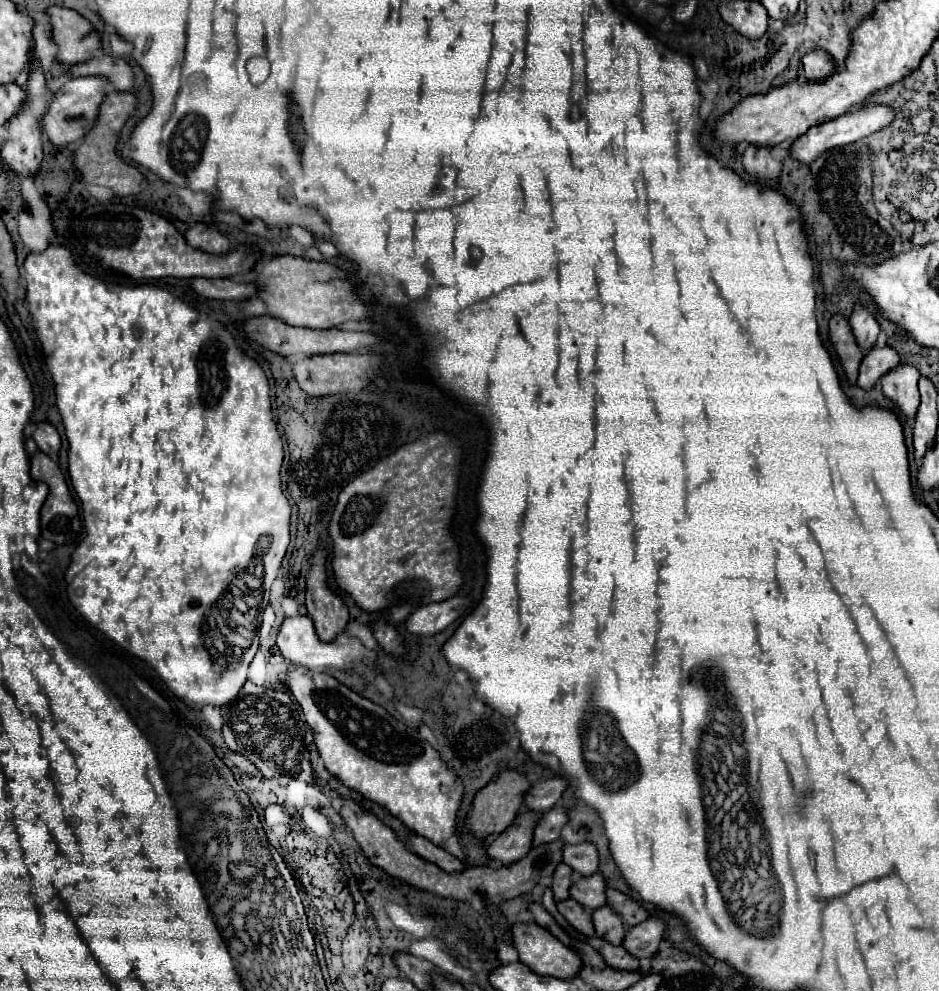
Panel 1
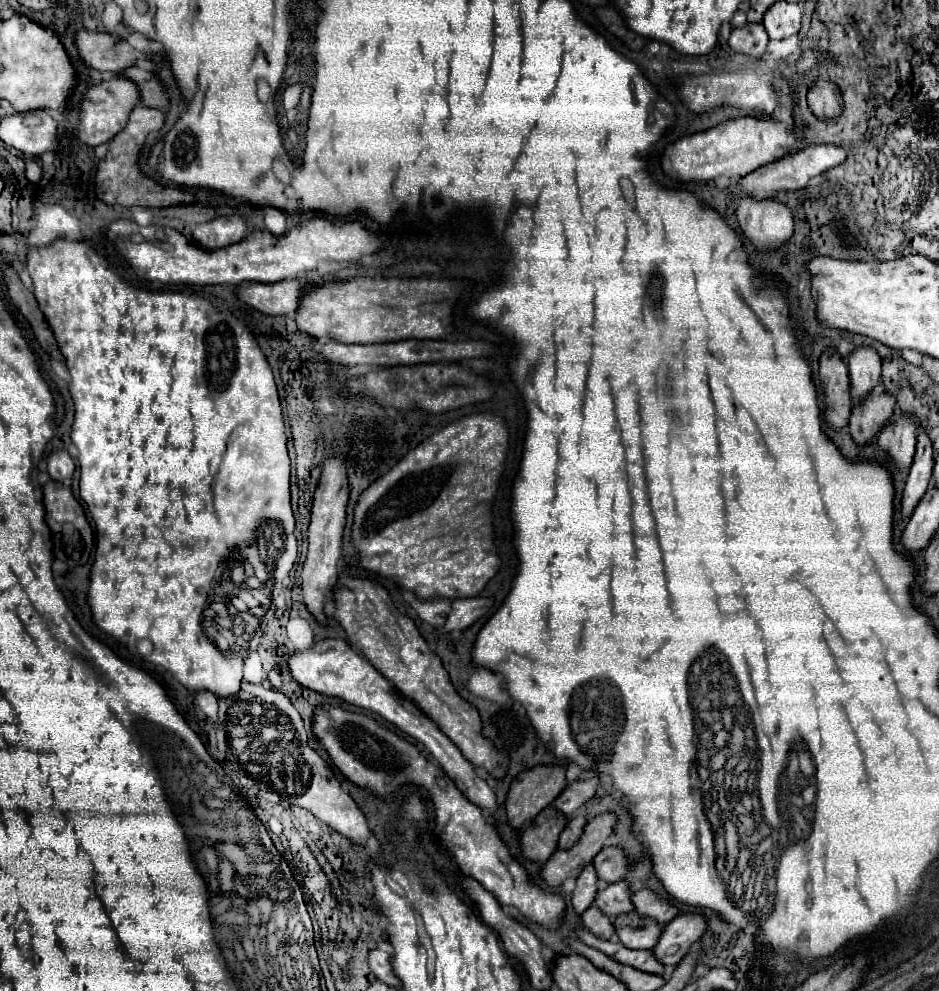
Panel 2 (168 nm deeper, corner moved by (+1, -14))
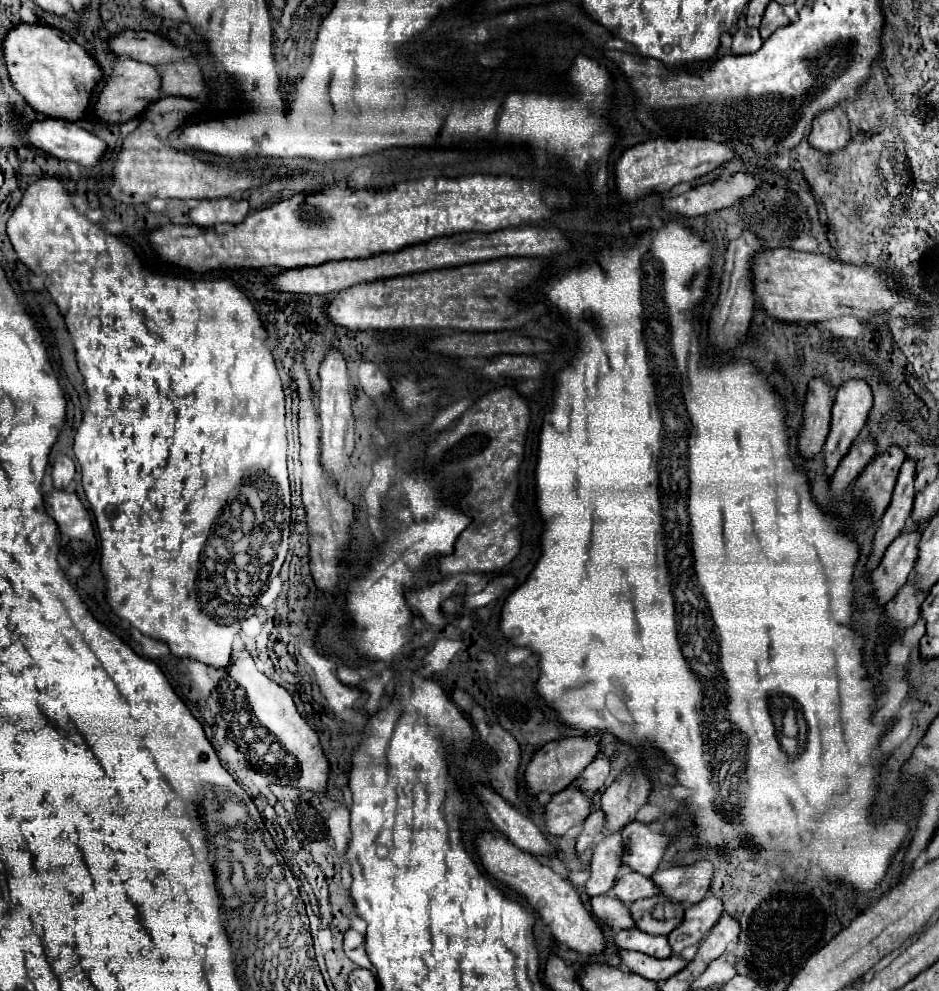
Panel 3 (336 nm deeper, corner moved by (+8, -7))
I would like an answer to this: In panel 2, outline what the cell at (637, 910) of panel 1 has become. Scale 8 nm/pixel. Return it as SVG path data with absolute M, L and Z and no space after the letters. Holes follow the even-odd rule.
M640 890L638 894L632 894L630 900L634 900L634 908L640 916L652 918L660 926L664 926L666 922L670 922L678 914L678 910L674 906L670 906L666 900L660 900L650 890Z

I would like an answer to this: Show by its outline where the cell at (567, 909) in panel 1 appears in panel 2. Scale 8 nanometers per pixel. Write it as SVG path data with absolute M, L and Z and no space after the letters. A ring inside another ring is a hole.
M590 906L584 914L582 914L582 924L588 932L592 932L594 936L602 938L602 932L604 932L604 940L616 940L616 934L614 934L614 926L612 926L612 920L608 916L604 916L596 906Z

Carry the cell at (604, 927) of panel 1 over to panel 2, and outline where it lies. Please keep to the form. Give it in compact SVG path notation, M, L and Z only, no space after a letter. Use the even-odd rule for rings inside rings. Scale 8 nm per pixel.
M636 912L616 916L612 924L618 940L626 944L626 948L634 948L634 950L636 948L650 950L658 942L658 936L662 932L662 928L654 920L638 916Z

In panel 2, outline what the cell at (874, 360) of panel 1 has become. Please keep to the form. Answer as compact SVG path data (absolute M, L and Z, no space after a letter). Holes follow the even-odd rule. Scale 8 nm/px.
M878 386L870 396L862 398L850 414L850 434L858 444L866 444L892 418L894 396Z

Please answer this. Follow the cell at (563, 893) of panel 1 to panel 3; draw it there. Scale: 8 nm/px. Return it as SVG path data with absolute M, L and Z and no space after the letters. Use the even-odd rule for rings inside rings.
M621 831L603 837L601 843L593 851L591 859L591 879L585 885L585 891L595 897L595 895L605 895L613 889L617 873L621 869L621 857L623 857L623 837Z

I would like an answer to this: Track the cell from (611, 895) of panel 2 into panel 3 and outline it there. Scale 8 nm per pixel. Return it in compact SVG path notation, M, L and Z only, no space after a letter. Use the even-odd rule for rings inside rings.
M627 873L627 875L619 877L611 891L611 895L621 899L623 903L633 903L643 897L655 897L659 893L661 893L661 889L649 877L643 877L639 873Z

